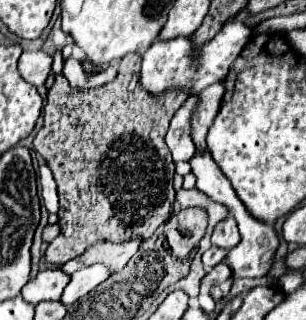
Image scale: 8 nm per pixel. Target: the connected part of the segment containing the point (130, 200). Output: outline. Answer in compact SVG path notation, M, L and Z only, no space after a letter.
M128 54L126 58L122 58L120 66L118 66L118 76L110 82L110 84L104 84L100 88L92 88L92 90L74 90L64 76L56 76L56 82L54 86L48 90L48 102L44 106L44 126L42 130L34 136L34 150L38 154L44 156L46 164L50 166L52 174L54 174L54 180L58 184L58 194L60 194L60 210L58 210L58 224L62 224L62 232L56 240L52 240L46 248L46 254L44 258L50 262L50 264L56 264L56 266L62 266L64 262L84 254L92 244L96 242L124 242L124 240L132 240L132 238L140 238L140 240L146 240L150 236L154 236L154 232L158 230L160 224L164 224L170 214L172 214L172 202L174 202L174 186L172 186L172 176L174 176L174 162L172 162L172 156L170 156L170 150L164 142L164 136L168 132L168 124L172 120L172 116L176 114L176 110L182 106L182 102L188 98L188 94L162 94L158 98L154 98L152 94L146 94L146 90L142 90L140 82L138 82L138 70L140 70L140 62L142 62L142 56L140 54Z

